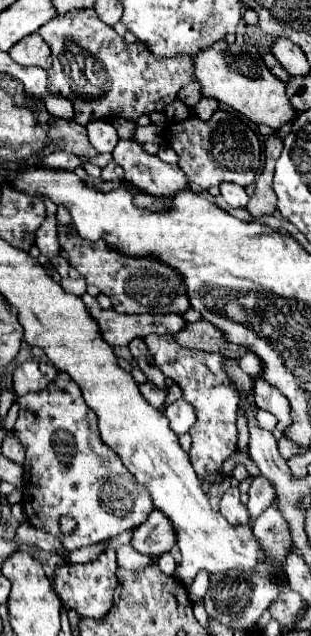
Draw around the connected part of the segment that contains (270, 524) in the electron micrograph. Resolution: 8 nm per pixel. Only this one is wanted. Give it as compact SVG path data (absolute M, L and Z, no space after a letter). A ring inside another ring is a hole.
M273 501L255 521L253 535L265 551L265 561L279 561L285 565L285 559L291 551L295 551L295 543L291 537L291 529L283 513L279 511L279 503Z

